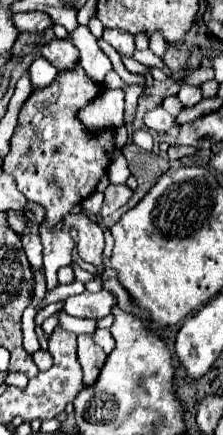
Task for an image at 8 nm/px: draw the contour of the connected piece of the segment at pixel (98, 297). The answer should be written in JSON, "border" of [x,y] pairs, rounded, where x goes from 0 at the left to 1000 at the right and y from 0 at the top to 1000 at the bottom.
{"border":[[[368,671],[350,680],[314,680],[287,690],[287,717],[341,731],[404,731],[404,736],[448,736],[493,722],[493,699],[502,680],[484,671]]]}

